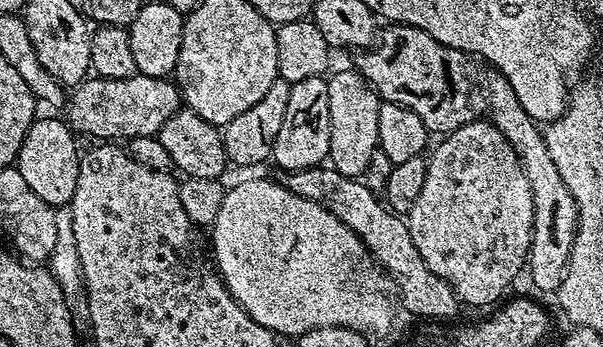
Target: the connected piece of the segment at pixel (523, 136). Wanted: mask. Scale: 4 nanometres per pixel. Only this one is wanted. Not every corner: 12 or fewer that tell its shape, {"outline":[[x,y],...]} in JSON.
{"outline":[[491,67],[483,101],[532,191],[526,268],[543,293],[563,282],[579,208],[543,129]]}

